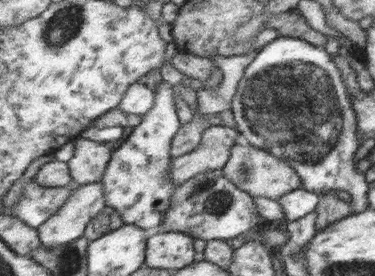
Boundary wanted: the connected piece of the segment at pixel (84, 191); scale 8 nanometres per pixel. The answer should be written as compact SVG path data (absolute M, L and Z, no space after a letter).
M102 182L81 184L68 201L46 223L37 228L47 248L63 246L80 239L90 221L106 207Z

